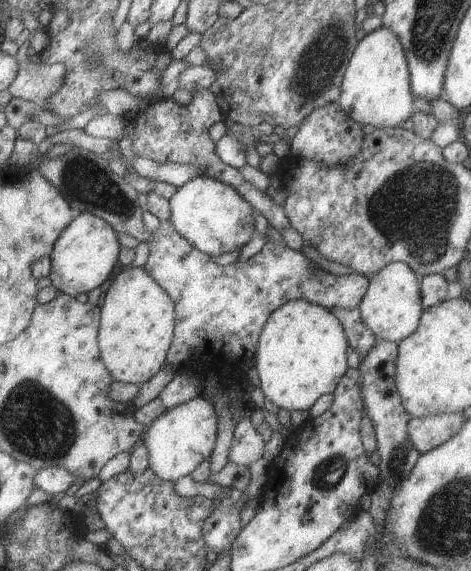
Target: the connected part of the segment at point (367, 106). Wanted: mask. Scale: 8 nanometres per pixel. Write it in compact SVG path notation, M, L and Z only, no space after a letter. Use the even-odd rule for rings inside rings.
M381 26L357 42L344 72L335 106L354 123L390 129L399 127L414 113L412 96L403 49L395 35Z

